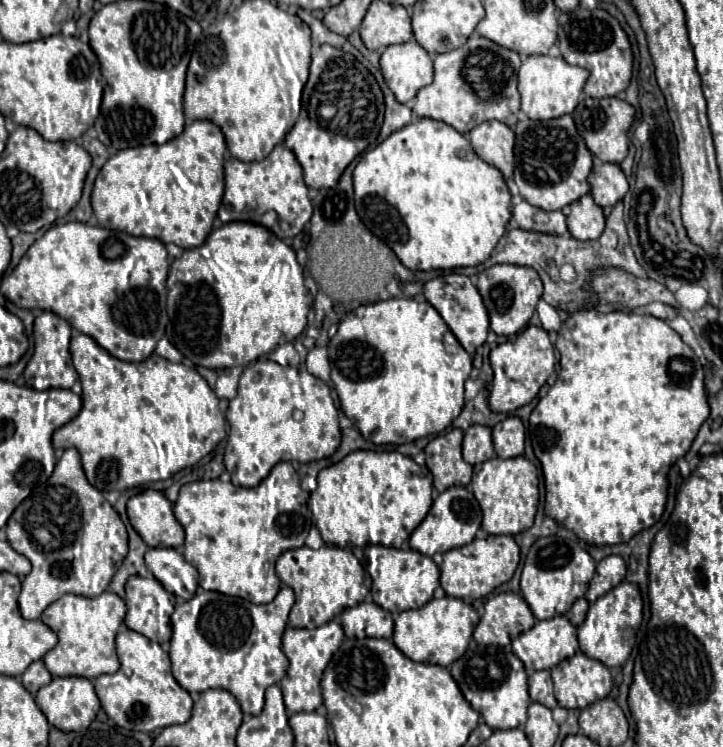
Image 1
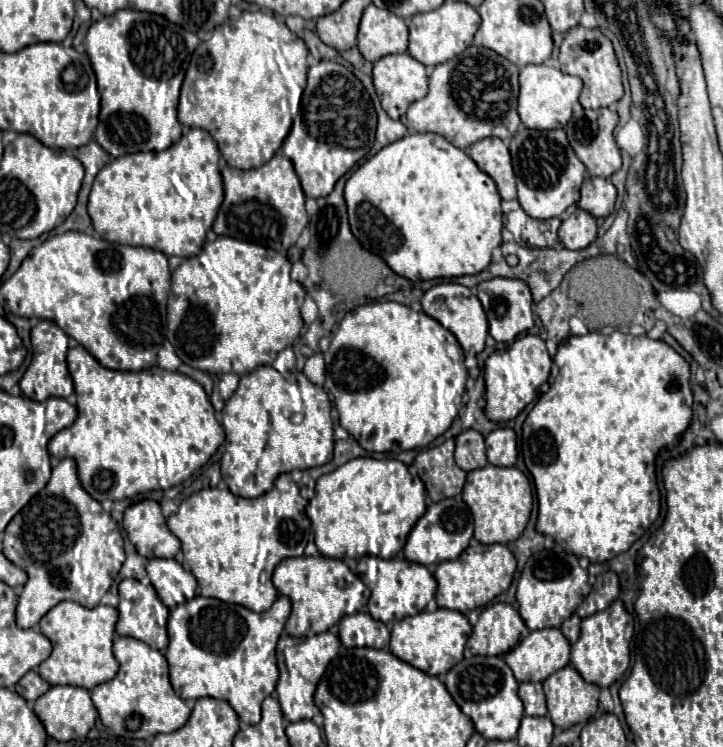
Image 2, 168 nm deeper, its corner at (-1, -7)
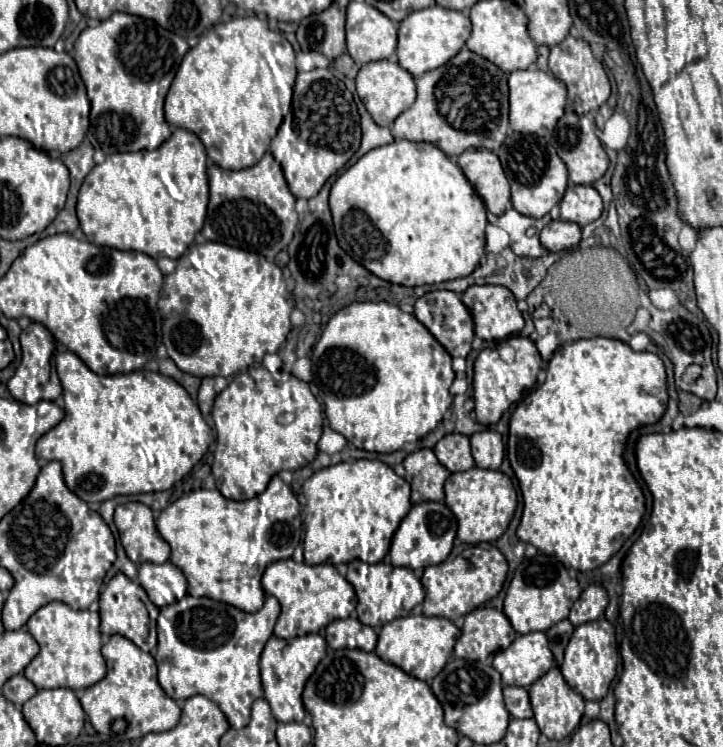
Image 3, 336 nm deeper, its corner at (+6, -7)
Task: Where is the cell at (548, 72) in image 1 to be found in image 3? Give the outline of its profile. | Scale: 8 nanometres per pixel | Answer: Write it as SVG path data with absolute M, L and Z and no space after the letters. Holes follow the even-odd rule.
M541 69L513 71L509 75L509 123L517 133L537 133L539 129L553 129L563 115L567 89L553 75Z

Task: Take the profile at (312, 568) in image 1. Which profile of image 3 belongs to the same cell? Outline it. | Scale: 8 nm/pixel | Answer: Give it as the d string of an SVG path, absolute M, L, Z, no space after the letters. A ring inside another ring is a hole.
M293 559L275 561L265 569L261 587L267 595L277 597L277 601L281 603L281 615L275 625L275 635L281 639L293 639L307 633L319 633L331 621L347 619L357 605L353 587L329 563L307 565L307 563L295 563Z

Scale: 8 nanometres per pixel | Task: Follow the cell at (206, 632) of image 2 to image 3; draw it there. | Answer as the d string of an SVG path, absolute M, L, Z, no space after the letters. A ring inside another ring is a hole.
M185 595L181 601L175 601L173 605L165 605L165 609L161 609L157 619L155 661L159 669L157 673L159 685L175 701L187 699L193 695L205 695L207 699L219 705L219 709L223 711L223 715L227 717L233 729L243 729L249 723L253 701L263 697L259 657L267 639L273 635L273 627L279 617L279 611L281 607L277 605L275 597L267 597L265 605L257 613L245 613L227 603L219 603L207 597L191 597L191 595Z

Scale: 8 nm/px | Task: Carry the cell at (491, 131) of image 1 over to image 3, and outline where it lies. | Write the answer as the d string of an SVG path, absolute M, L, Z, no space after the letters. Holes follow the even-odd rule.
M467 149L459 155L457 165L485 203L485 209L497 217L503 215L511 193L497 155L487 149Z

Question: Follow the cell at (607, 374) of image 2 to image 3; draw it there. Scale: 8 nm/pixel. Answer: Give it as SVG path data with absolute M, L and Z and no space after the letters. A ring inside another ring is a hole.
M607 337L579 339L579 341L571 341L571 343L563 345L549 361L545 383L541 387L537 387L533 393L529 393L529 397L525 397L515 407L515 411L511 413L511 419L509 419L507 455L511 461L511 469L513 469L515 477L519 479L519 487L521 487L521 495L523 495L523 517L517 527L517 537L525 543L531 543L545 555L555 555L565 567L571 567L577 571L591 571L591 569L607 563L611 559L611 555L615 555L621 549L621 545L635 533L635 529L639 527L641 517L645 513L645 497L643 497L635 477L629 473L629 469L623 461L623 449L625 449L627 435L629 435L629 431L633 431L641 425L647 425L647 423L651 425L651 423L659 421L661 415L665 413L667 401L669 401L669 397L667 397L665 367L663 367L663 361L655 353L649 353L649 351L635 353L635 351L631 351L631 347L627 343L617 341L617 339L607 339Z

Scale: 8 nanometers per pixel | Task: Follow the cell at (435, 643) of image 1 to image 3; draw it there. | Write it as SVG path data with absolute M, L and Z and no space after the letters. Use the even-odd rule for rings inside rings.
M407 615L407 617L399 617L399 619L383 625L375 653L383 661L403 669L405 673L409 673L421 681L431 681L445 667L459 635L461 635L461 631L449 619L427 617L427 615Z

